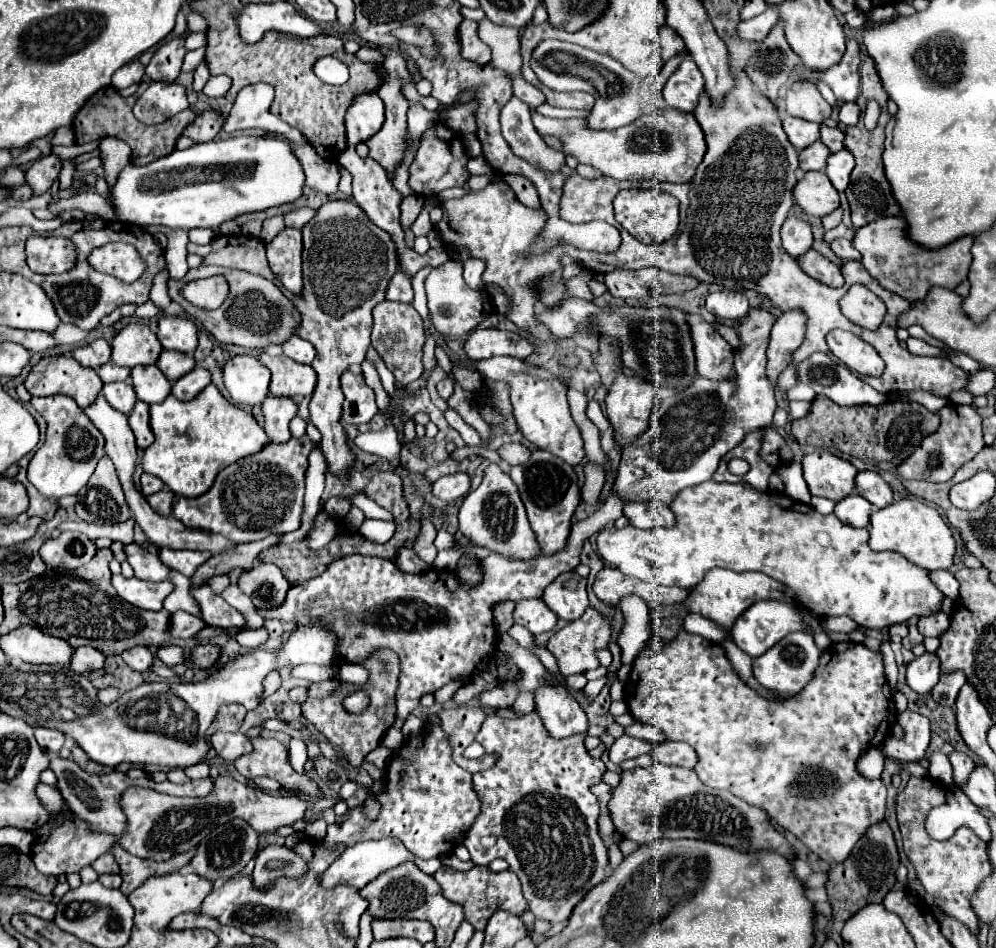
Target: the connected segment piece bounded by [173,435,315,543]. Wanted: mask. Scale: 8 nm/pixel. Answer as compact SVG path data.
M303 435L285 443L267 443L259 453L243 457L219 471L213 487L201 497L177 497L173 517L185 527L221 533L233 543L251 543L301 527L307 457L315 443Z

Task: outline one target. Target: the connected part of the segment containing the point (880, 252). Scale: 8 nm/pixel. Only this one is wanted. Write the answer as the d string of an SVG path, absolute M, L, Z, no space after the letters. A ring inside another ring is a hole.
M887 217L887 219L877 219L869 225L863 225L855 231L853 245L863 255L861 263L873 277L877 277L877 281L885 289L899 293L907 301L917 301L927 295L931 285L955 289L963 279L967 279L967 269L971 265L969 249L971 249L973 237L957 239L955 243L949 243L947 247L941 247L931 255L931 251L923 251L921 247L915 247L905 237L905 227L907 225L903 217ZM899 233L901 233L901 255L899 255ZM931 259L933 259L933 265L931 265Z

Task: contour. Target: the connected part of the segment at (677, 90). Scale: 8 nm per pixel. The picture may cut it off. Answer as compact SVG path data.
M685 57L681 61L681 65L677 67L677 71L667 79L667 83L663 87L665 103L673 109L691 113L697 105L703 85L705 85L705 79L699 73L699 69L695 67L695 61Z

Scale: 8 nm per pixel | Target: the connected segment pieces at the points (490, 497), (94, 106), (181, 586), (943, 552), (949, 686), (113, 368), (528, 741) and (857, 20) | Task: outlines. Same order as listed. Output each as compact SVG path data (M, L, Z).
M497 463L487 465L481 485L465 497L459 511L459 531L471 543L489 547L491 551L505 557L531 559L539 555L539 545L535 543L535 535L529 527L527 511L519 497L519 491L511 477Z
M105 87L101 91L97 91L75 115L75 121L73 121L75 143L89 143L99 137L117 137L131 145L131 151L133 151L131 163L135 163L135 165L147 165L163 155L169 155L175 149L177 137L189 125L189 118L194 117L194 113L191 110L181 111L179 115L163 121L161 125L149 127L149 125L143 125L139 119L135 119L135 115L133 115L135 99L137 99L137 95L121 97L115 87Z
M171 571L169 573L169 581L173 583L173 593L167 595L167 599L163 601L163 609L169 611L169 613L175 613L175 611L187 611L191 615L199 615L201 617L201 609L199 605L195 603L193 595L189 593L189 587L191 587L191 581L185 577L185 575L179 575L177 571Z
M901 499L885 509L871 513L869 545L873 551L897 551L923 569L949 569L955 555L955 541L949 527L943 523L937 509L929 507L921 499Z
M955 671L955 673L945 673L941 675L939 683L933 687L931 695L937 703L941 705L953 705L957 699L959 689L967 683L967 677L963 675L963 671Z
M105 363L105 365L101 365L99 369L97 369L97 375L101 377L101 381L103 383L113 383L113 381L125 381L127 377L129 377L129 373L131 373L131 369L127 369L127 367L119 367L119 365L115 365L115 363Z
M537 711L519 719L501 719L499 715L489 713L481 731L477 733L477 741L487 753L497 753L499 761L495 767L473 775L473 783L483 807L479 819L473 823L471 831L465 834L464 845L475 865L488 866L493 859L505 859L509 869L521 881L523 895L529 901L529 911L535 917L551 923L567 921L579 899L583 899L591 887L605 879L603 867L607 863L607 847L599 837L599 801L591 793L591 785L599 783L607 769L601 759L593 759L587 749L583 749L586 736L601 736L603 733L604 728L589 726L584 734L555 741L547 735Z
M854 9L853 11L846 13L845 19L850 27L857 29L862 27L866 22L865 14L863 12L860 12L858 9Z

